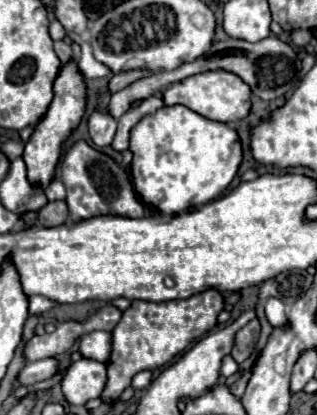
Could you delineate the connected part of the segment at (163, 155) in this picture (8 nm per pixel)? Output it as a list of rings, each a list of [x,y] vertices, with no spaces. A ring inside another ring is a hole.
[[[179,104],[145,116],[131,130],[131,150],[135,190],[143,202],[155,206],[161,214],[181,214],[221,196],[243,158],[241,142],[233,128],[207,120]]]

